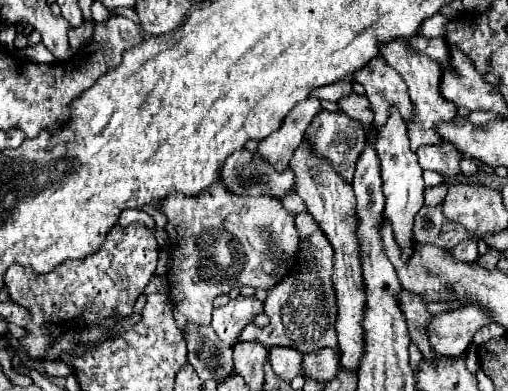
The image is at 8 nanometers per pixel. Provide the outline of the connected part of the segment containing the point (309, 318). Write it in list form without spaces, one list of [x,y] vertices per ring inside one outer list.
[[[309,213],[295,217],[297,231],[301,235],[301,251],[299,251],[299,267],[293,269],[291,275],[287,275],[281,283],[277,283],[277,295],[279,295],[279,307],[267,309],[267,315],[271,323],[267,327],[257,327],[249,323],[241,333],[237,343],[241,341],[261,341],[265,347],[293,347],[301,353],[317,351],[323,347],[339,349],[337,347],[337,335],[335,335],[335,291],[331,283],[331,269],[333,269],[333,247],[319,229],[319,225],[313,221]]]

